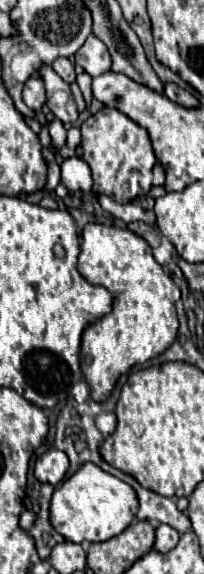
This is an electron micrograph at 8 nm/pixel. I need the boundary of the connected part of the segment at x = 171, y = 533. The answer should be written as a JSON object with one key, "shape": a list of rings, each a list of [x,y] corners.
{"shape":[[[159,525],[155,533],[155,551],[169,553],[179,543],[179,533],[169,525]]]}

